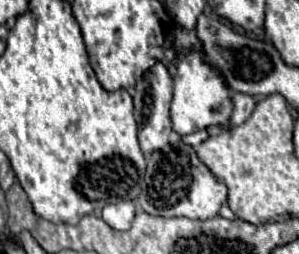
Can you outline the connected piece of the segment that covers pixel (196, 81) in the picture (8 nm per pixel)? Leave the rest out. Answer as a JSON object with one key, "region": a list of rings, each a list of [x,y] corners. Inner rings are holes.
{"region":[[[198,51],[188,53],[176,67],[174,73],[174,99],[170,107],[172,127],[178,135],[188,135],[198,129],[208,129],[218,123],[226,123],[230,117],[230,97],[228,87],[222,87],[222,79],[202,63],[202,55]]]}

